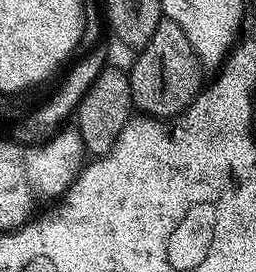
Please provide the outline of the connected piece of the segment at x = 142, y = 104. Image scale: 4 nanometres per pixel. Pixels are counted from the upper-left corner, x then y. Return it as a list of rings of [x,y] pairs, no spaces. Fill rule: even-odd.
[[[163,18],[158,29],[154,29],[154,37],[139,48],[137,55],[140,56],[128,71],[133,108],[154,119],[175,119],[196,100],[202,90],[202,64],[198,53],[194,53],[194,45],[190,45],[186,33],[182,33],[177,23]]]

